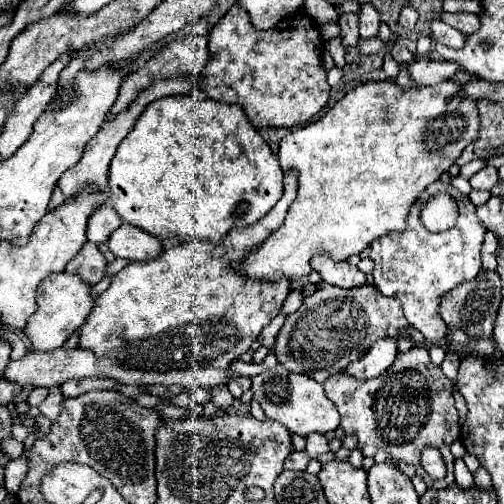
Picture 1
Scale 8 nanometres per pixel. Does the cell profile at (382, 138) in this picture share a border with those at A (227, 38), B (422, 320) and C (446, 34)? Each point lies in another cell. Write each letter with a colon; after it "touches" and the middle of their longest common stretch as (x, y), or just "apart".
A: touches (304, 124)
B: touches (406, 216)
C: apart

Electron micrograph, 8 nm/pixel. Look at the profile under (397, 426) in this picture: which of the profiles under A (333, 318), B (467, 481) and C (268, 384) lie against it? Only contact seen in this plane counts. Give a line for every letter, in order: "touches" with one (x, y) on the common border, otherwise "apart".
A: touches (331, 375)
B: touches (454, 472)
C: touches (333, 403)

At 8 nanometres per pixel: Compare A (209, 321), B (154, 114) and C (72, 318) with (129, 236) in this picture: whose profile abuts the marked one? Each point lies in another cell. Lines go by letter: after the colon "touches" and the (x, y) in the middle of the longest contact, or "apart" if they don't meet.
A: touches (146, 260)
B: touches (142, 230)
C: apart

